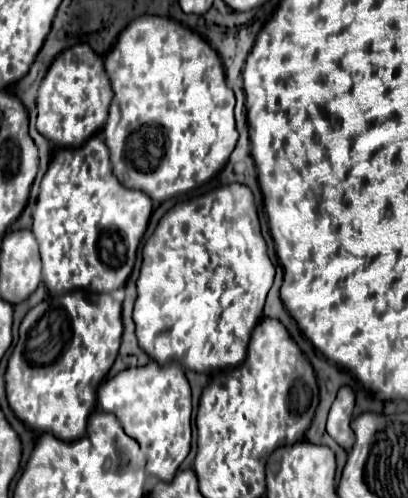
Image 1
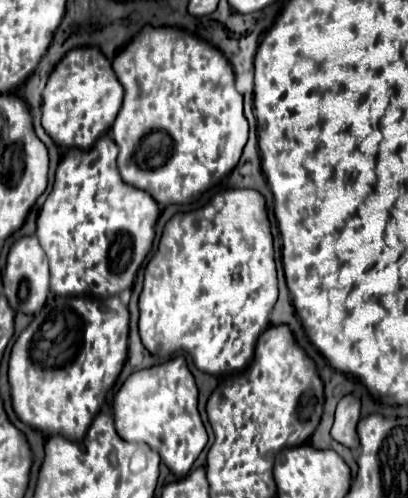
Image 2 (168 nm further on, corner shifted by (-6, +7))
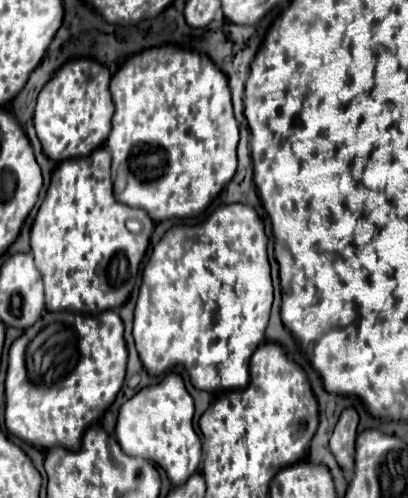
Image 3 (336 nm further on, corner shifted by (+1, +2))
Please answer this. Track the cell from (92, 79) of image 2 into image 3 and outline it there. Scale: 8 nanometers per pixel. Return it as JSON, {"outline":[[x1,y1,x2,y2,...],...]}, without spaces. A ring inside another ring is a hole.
{"outline":[[72,59,44,85,34,111,34,129,48,159,66,161,88,157,88,153,104,145,114,115,114,103,108,91,110,77,112,73,92,59]]}

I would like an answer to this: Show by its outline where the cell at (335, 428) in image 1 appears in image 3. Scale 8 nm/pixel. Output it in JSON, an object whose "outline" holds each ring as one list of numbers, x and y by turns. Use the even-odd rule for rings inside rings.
{"outline":[[352,407,344,409,344,413,340,415,340,421,330,437,330,451,346,477,350,477,352,469,354,469,356,427,358,427,358,413]]}

